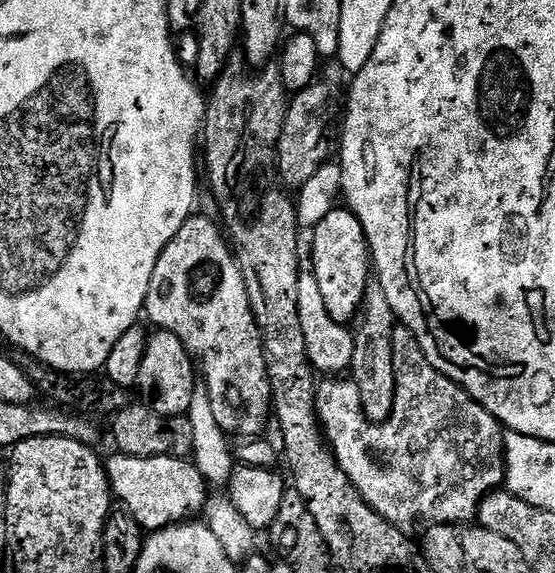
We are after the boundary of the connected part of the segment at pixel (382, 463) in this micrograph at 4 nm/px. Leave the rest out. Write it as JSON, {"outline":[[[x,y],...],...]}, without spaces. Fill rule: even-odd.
{"outline":[[[396,328],[391,341],[395,357],[395,402],[391,415],[387,421],[373,424],[369,429],[362,425],[362,437],[370,437],[374,449],[354,449],[354,465],[358,465],[358,469],[348,470],[346,475],[374,512],[403,531],[409,530],[409,525],[421,517],[426,523],[439,525],[473,522],[482,500],[506,480],[504,426],[462,386],[445,372],[441,373],[426,358],[429,357],[427,350],[420,347],[410,329]]]}

